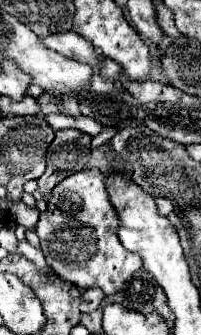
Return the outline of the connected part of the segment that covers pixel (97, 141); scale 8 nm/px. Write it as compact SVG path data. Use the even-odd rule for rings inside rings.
M104 126L103 132L92 138L91 148L89 148L90 152L92 152L96 147L99 147L106 142L109 142L117 132L117 128L113 128L111 126Z

